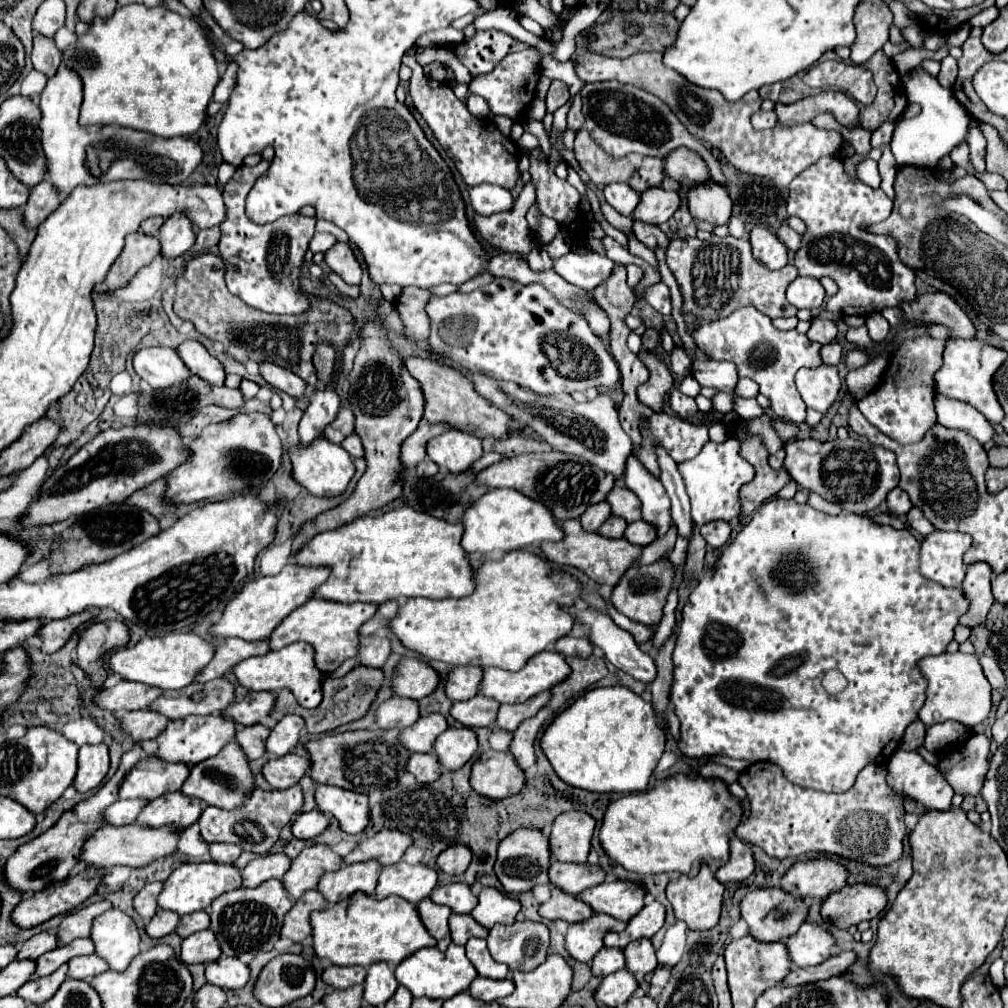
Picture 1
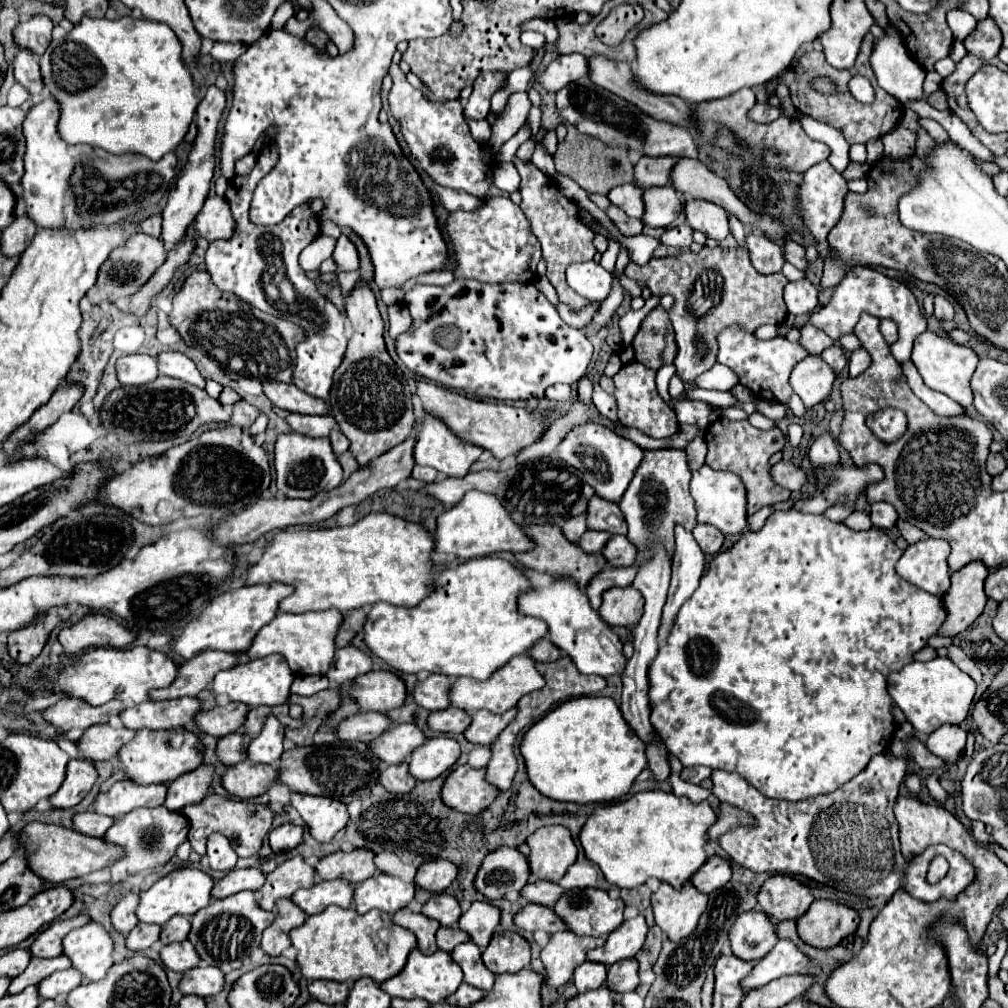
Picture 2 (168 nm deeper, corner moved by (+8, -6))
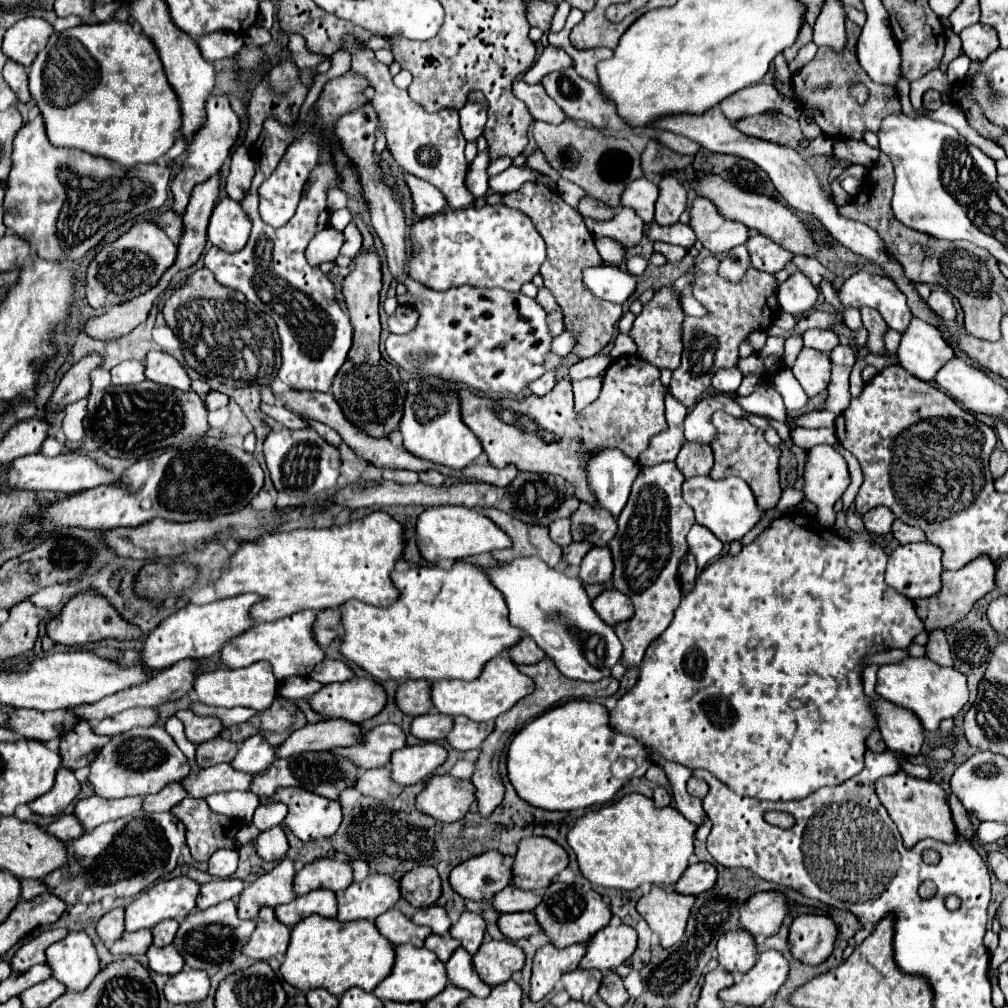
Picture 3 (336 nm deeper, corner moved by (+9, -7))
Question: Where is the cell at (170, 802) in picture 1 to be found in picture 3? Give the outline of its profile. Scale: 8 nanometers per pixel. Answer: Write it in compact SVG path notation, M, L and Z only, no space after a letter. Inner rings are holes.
M139 810L131 816L111 820L99 828L85 832L81 838L67 844L69 864L53 874L45 876L43 882L49 890L59 896L65 904L77 902L99 902L103 896L127 898L153 882L167 878L185 846L185 826L171 812L145 812Z

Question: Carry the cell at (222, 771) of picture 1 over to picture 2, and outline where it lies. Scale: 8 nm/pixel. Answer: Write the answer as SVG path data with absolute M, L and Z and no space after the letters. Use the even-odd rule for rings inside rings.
M200 765L198 769L180 775L174 779L174 783L168 785L168 793L164 799L164 807L170 811L182 811L184 805L198 803L210 793L210 783L212 783L212 767Z

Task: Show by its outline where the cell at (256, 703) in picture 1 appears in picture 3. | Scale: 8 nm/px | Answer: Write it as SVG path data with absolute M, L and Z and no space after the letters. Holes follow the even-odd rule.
M179 710L177 718L183 722L185 736L193 744L207 742L207 740L211 740L223 732L223 722L215 716L199 716L193 710Z

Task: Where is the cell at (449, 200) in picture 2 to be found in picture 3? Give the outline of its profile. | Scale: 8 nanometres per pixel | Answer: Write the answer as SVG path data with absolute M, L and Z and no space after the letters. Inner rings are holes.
M405 174L405 180L407 180L407 186L413 194L415 214L433 216L433 214L449 208L449 204L445 204L445 196L441 196L439 188L433 188L429 182L425 182L413 174Z

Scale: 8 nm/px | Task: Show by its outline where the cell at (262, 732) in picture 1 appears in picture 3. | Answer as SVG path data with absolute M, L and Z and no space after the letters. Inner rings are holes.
M213 738L209 742L203 742L197 746L197 764L201 768L209 768L221 762L231 762L237 754L237 744L227 738Z

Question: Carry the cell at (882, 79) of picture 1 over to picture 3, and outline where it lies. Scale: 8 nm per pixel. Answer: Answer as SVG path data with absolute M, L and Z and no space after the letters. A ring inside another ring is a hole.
M847 20L847 48L841 54L835 54L831 48L821 46L815 54L815 58L805 64L797 74L793 74L791 78L791 86L797 94L797 98L801 100L801 104L809 104L813 110L821 112L821 116L827 120L827 126L821 126L823 134L831 136L831 138L853 138L855 134L865 134L867 130L871 132L879 132L881 128L881 120L885 116L891 116L893 112L901 112L901 104L899 104L899 96L897 90L893 86L883 86L883 84L873 84L869 80L869 76L865 74L865 70L859 66L857 60L857 36L861 34L861 28L857 24L853 24L851 20ZM851 82L863 82L869 88L869 100L865 106L855 104L849 98L849 84Z

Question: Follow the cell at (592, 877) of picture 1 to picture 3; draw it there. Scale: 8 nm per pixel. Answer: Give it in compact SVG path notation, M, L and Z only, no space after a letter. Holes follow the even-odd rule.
M511 884L495 894L493 908L499 912L529 912L529 910L537 908L539 898L541 898L539 894L525 892L521 888L513 888L513 884Z

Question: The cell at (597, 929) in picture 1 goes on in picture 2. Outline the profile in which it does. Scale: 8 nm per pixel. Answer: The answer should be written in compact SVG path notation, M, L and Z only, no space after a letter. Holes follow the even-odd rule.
M570 931L550 935L548 945L540 953L546 969L546 985L550 989L566 985L572 979L574 969L586 961L586 953L590 949L602 947L604 941L604 937L578 939L576 935L570 935Z

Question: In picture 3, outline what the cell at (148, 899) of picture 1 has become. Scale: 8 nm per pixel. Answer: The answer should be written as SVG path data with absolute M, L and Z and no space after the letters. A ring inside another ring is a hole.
M115 908L111 912L107 912L99 924L97 924L97 934L103 938L105 946L109 948L117 938L121 938L125 934L125 908Z

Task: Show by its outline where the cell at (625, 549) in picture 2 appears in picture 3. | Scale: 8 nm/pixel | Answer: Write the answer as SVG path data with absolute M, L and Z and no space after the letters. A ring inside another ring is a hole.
M591 548L585 560L581 562L579 578L589 584L601 584L609 582L613 576L613 556L609 548Z

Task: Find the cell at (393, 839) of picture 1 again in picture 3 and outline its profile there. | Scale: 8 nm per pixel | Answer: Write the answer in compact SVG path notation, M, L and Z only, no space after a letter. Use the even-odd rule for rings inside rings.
M319 858L307 864L295 876L295 892L297 896L307 894L315 888L329 888L333 892L345 890L353 882L351 862L341 862L333 858Z

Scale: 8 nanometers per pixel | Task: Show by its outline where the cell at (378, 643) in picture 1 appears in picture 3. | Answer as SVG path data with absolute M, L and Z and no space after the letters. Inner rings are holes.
M323 660L317 664L317 668L311 672L311 678L321 684L333 684L333 682L345 682L353 678L353 670L343 660Z

